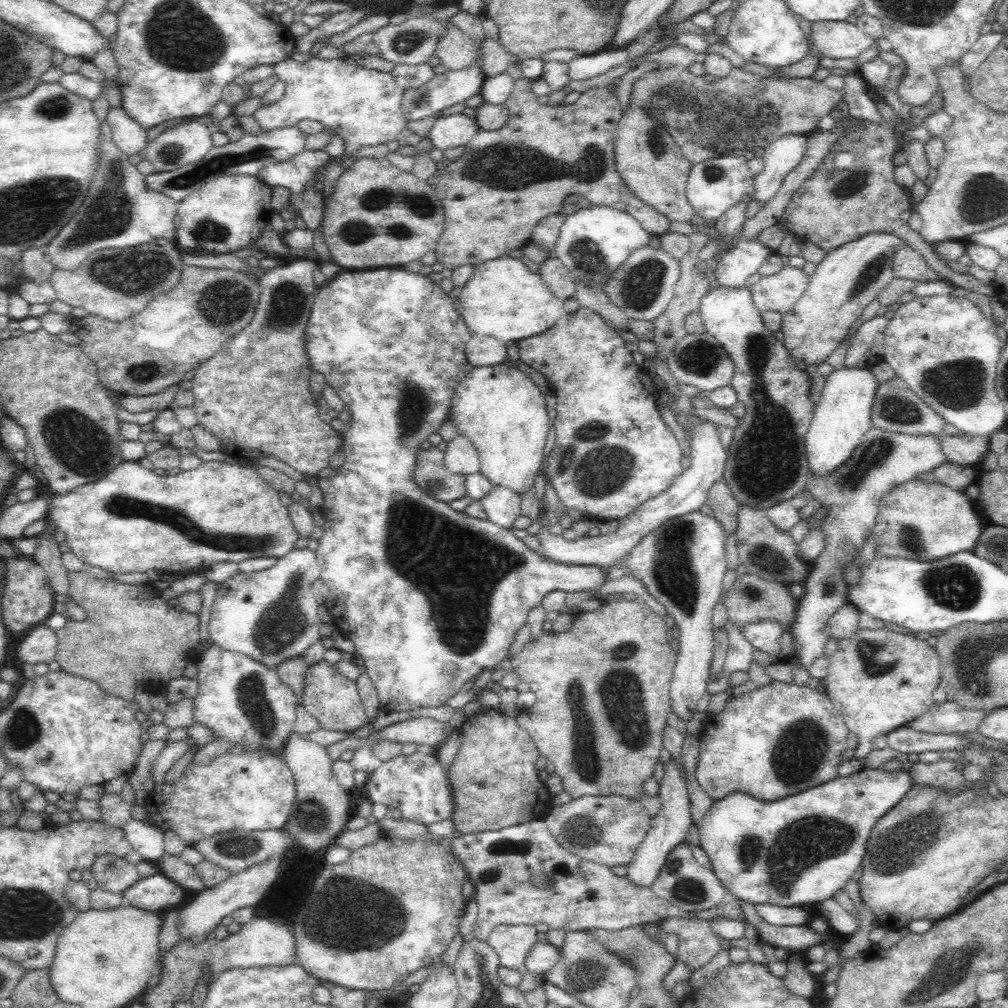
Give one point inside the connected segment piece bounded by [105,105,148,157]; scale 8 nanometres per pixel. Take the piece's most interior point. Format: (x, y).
(129, 137)

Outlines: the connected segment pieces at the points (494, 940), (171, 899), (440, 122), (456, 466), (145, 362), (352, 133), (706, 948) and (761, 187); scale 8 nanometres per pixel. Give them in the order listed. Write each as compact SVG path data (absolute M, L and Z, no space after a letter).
M496 925L487 938L488 944L498 953L501 966L527 974L526 955L538 942L539 930L535 925Z
M160 872L142 878L121 893L124 905L134 905L148 911L164 912L181 907L190 893L170 877Z
M462 113L450 114L450 116L438 117L426 137L432 139L432 145L436 149L440 149L444 152L447 149L468 144L468 142L473 140L473 136L479 131L479 129L480 128L476 124L475 119L472 119Z
M458 434L447 442L443 451L446 468L452 474L476 474L479 472L479 454L469 438Z
M183 266L178 288L156 297L142 312L122 320L108 322L96 315L71 317L69 332L80 339L77 344L97 368L98 380L109 392L122 396L148 396L166 390L182 380L191 380L198 366L214 356L222 345L236 336L254 318L261 296L258 282L227 268Z
M320 55L308 62L294 62L290 58L274 65L274 73L279 80L285 83L285 94L278 102L260 107L256 112L257 122L262 130L274 130L295 126L298 121L318 121L329 126L335 134L345 141L345 152L338 158L330 158L329 162L336 161L342 164L350 155L364 146L387 144L395 140L397 134L407 128L407 117L402 110L402 99L405 90L388 72L368 70L364 66L350 64L343 58L338 60L325 60Z
M664 918L658 922L661 932L675 933L679 938L679 953L678 956L682 961L693 968L693 972L703 968L710 960L712 960L718 952L720 952L721 944L712 930L710 930L709 922L700 918Z
M808 133L784 134L770 142L763 155L763 170L755 175L754 200L767 203L779 190L788 172L792 172L807 152Z

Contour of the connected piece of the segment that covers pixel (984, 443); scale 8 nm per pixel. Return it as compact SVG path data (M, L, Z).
M943 433L940 437L948 463L955 465L966 467L981 462L989 450L988 436L951 436Z

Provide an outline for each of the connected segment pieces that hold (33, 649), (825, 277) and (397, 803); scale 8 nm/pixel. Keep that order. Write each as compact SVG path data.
M43 623L33 627L24 635L24 640L16 648L20 661L31 665L55 660L58 636Z
M874 231L856 240L845 242L842 246L835 248L825 254L824 258L817 264L813 275L808 281L808 288L789 311L782 313L782 328L784 334L784 347L790 353L790 360L796 364L804 360L806 364L821 364L832 354L842 340L847 336L848 329L855 320L863 313L863 310L872 302L878 294L895 277L892 270L892 258L900 248L907 246L902 237L896 233Z
M414 752L400 754L383 764L367 777L364 789L372 803L382 803L398 808L406 820L428 826L451 819L453 796L447 775L439 764L435 753Z

